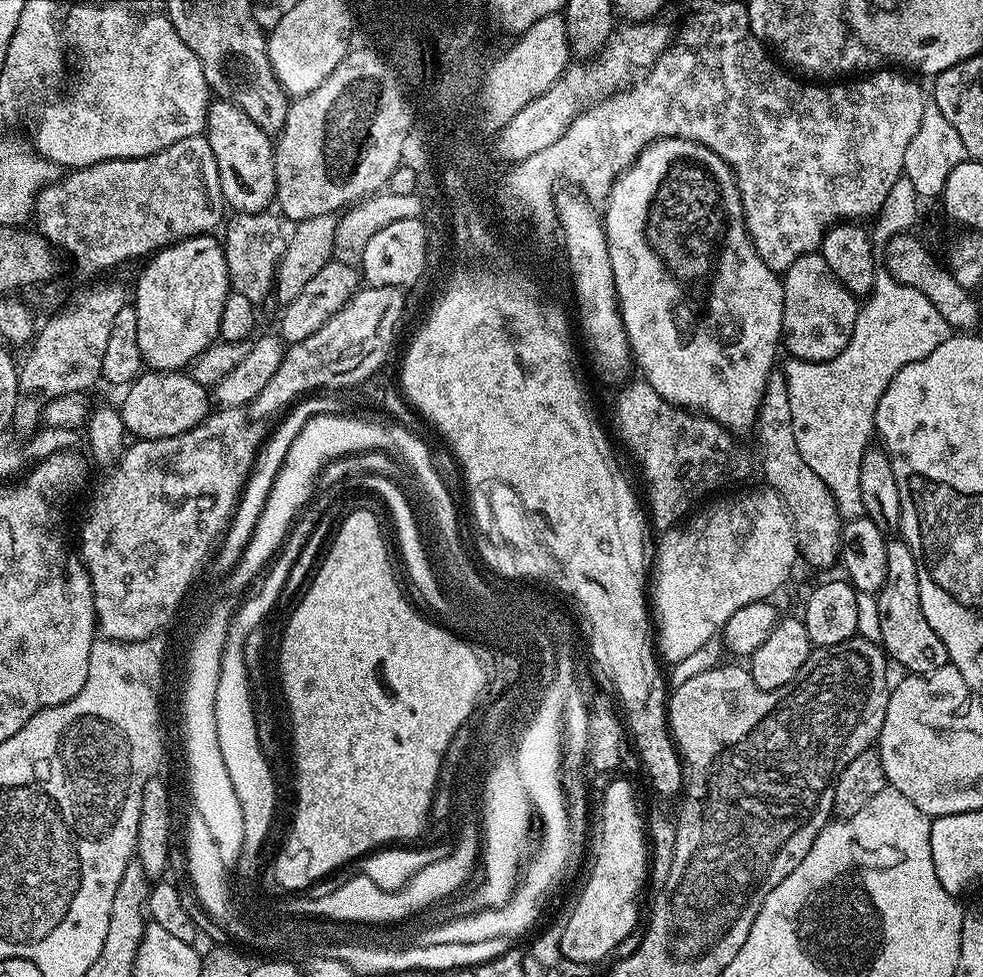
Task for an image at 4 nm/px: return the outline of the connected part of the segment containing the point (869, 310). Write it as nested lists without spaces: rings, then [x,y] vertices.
[[[886,270],[877,271],[872,291],[863,301],[861,310],[856,315],[854,330],[846,350],[838,354],[833,360],[823,360],[815,364],[809,360],[789,359],[788,365],[782,369],[782,375],[788,381],[790,394],[790,418],[794,422],[794,442],[798,442],[798,454],[826,482],[836,505],[840,508],[840,515],[844,518],[864,515],[862,506],[862,490],[860,489],[860,471],[862,458],[874,440],[876,430],[876,407],[894,374],[902,370],[910,362],[918,362],[934,350],[934,346],[942,346],[948,335],[944,332],[947,326],[945,318],[914,286],[906,286],[898,282]]]

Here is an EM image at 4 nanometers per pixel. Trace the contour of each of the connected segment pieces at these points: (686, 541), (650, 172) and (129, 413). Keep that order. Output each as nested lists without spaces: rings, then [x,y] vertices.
[[[763,491],[728,496],[710,505],[705,512],[697,511],[675,528],[665,528],[659,533],[656,581],[650,584],[650,604],[654,609],[654,636],[658,641],[658,652],[665,661],[669,660],[669,665],[674,666],[682,658],[690,658],[694,650],[713,643],[715,636],[712,635],[723,629],[734,610],[742,610],[742,606],[750,606],[750,602],[772,598],[787,582],[796,560],[798,562],[796,535],[780,493]]]
[[[666,138],[648,144],[638,154],[638,158],[619,178],[612,183],[608,198],[602,208],[604,237],[610,254],[610,270],[614,276],[616,297],[620,303],[620,317],[626,330],[628,345],[632,351],[635,367],[640,367],[639,375],[654,386],[666,402],[679,408],[686,408],[701,416],[709,416],[714,422],[727,428],[733,434],[751,433],[756,427],[756,415],[764,397],[764,387],[768,377],[773,375],[772,363],[776,360],[776,351],[782,348],[782,306],[784,305],[784,281],[754,250],[752,239],[744,225],[742,198],[736,185],[732,168],[714,150],[686,138]]]
[[[141,371],[140,375],[127,385],[124,401],[118,404],[125,433],[141,440],[170,438],[174,434],[186,434],[201,424],[210,415],[210,392],[207,387],[194,382],[190,374],[179,372]]]

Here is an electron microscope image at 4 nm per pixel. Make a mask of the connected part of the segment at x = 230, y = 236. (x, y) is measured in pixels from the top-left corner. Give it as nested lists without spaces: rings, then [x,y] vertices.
[[[271,211],[255,212],[254,214],[241,212],[232,219],[227,221],[226,227],[223,229],[224,236],[222,235],[228,283],[231,291],[250,298],[250,302],[254,305],[263,305],[263,300],[267,296],[269,299],[273,295],[276,268],[284,256],[286,228],[284,232],[283,226],[285,227],[285,225],[282,223],[281,217]]]

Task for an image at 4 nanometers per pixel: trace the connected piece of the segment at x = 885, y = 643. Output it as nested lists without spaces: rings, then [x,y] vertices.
[[[903,538],[889,539],[886,550],[886,582],[875,593],[875,598],[881,627],[879,643],[895,663],[897,660],[905,668],[905,673],[938,670],[949,663],[942,638],[934,634],[930,622],[926,622],[926,614],[922,614],[922,602],[918,594],[918,566],[914,562],[910,546]]]

